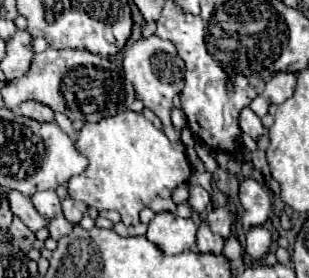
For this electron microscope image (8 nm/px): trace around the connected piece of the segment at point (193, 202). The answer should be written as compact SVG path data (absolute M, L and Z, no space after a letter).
M191 186L189 188L189 206L195 212L203 214L209 204L211 204L211 194L205 188L201 188L201 186Z

